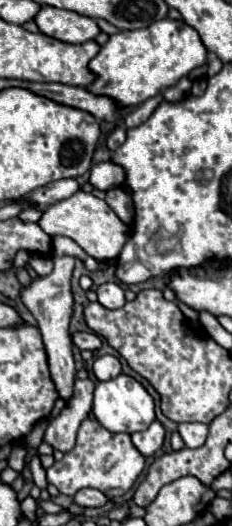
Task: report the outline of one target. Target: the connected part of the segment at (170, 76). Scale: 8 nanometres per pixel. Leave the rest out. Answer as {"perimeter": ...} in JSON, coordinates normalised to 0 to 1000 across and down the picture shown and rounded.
{"perimeter":[[[746,36],[668,40],[625,55],[513,59],[470,70],[435,97],[384,116],[384,135],[409,143],[409,154],[375,173],[487,188],[513,207],[582,203],[677,181],[694,169],[754,162],[789,143],[884,116],[892,93],[832,51]]]}

